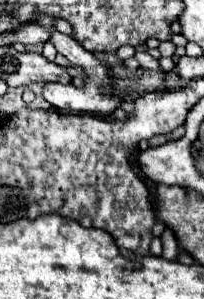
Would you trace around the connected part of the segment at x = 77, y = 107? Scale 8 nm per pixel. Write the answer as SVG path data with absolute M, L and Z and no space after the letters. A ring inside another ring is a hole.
M53 33L51 37L51 43L57 47L57 51L61 55L65 55L73 65L78 65L83 68L88 79L85 85L81 89L73 87L71 83L69 85L63 85L63 83L47 83L43 87L43 97L59 111L65 111L65 113L97 113L101 117L109 117L115 113L115 109L121 107L123 99L111 99L115 95L115 89L111 87L109 79L113 77L111 71L107 69L109 65L107 63L99 61L95 55L87 50L85 50L79 43L75 43L75 39L71 39L69 35L63 35L63 33ZM59 99L59 101L57 101Z

